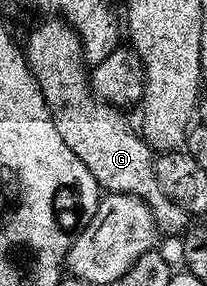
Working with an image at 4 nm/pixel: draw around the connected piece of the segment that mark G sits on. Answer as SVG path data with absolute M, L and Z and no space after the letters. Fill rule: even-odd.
M48 16L45 22L40 22L28 34L28 43L23 43L24 56L28 60L28 67L33 76L38 80L42 96L52 113L54 128L58 128L58 136L62 136L66 148L90 168L90 176L101 188L101 191L109 194L132 194L135 198L142 198L150 208L150 212L156 221L157 231L161 235L177 234L183 235L190 226L190 216L174 200L162 192L162 188L156 179L156 164L154 161L154 151L143 137L138 133L137 127L132 126L124 119L125 111L112 105L111 102L100 98L92 93L90 85L90 70L86 65L86 51L83 42L80 41L79 34L73 26L68 25L59 16Z

